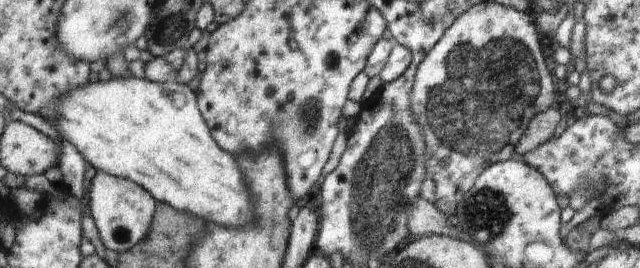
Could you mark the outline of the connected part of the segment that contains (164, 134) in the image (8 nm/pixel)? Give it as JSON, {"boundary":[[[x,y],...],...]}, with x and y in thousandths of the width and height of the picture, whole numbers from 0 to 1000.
{"boundary":[[[213,284],[205,287],[173,287],[167,306],[150,302],[133,310],[131,317],[113,328],[106,347],[92,358],[88,373],[88,429],[81,444],[72,448],[86,485],[95,530],[98,522],[108,526],[117,560],[131,582],[138,616],[147,619],[152,638],[166,642],[169,653],[178,660],[189,660],[213,679],[222,694],[230,716],[239,728],[244,750],[261,757],[277,784],[294,791],[309,810],[314,810],[320,828],[334,828],[338,840],[345,843],[369,843],[375,847],[397,810],[397,780],[394,776],[394,743],[391,716],[384,694],[384,679],[378,660],[377,638],[372,631],[367,582],[353,571],[330,507],[327,474],[317,448],[316,425],[309,407],[306,351],[286,310],[278,299],[270,299],[256,310],[245,310],[230,295],[219,295]]]}

